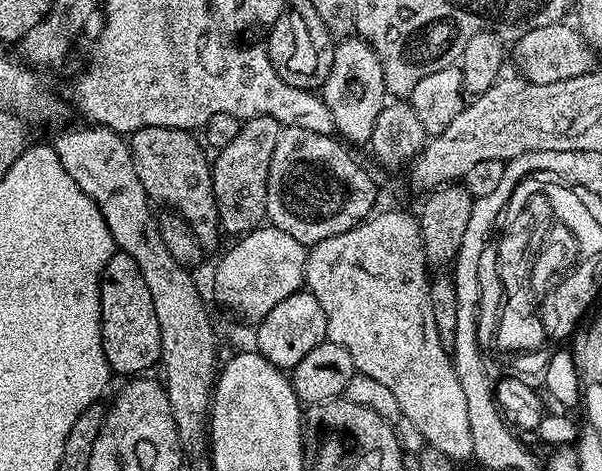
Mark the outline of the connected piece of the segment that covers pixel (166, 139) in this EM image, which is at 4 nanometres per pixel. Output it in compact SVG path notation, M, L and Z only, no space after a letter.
M147 127L132 132L130 146L134 163L134 171L138 181L142 181L142 189L148 194L153 204L165 203L169 212L183 217L188 222L194 237L198 237L201 248L216 247L220 243L222 228L220 226L220 210L212 192L212 168L209 156L204 156L205 148L198 142L197 136L191 131L179 131L173 127Z

